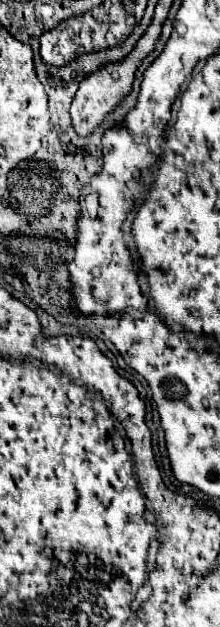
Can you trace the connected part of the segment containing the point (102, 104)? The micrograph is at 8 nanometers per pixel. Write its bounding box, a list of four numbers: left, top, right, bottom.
[71,54,147,136]

